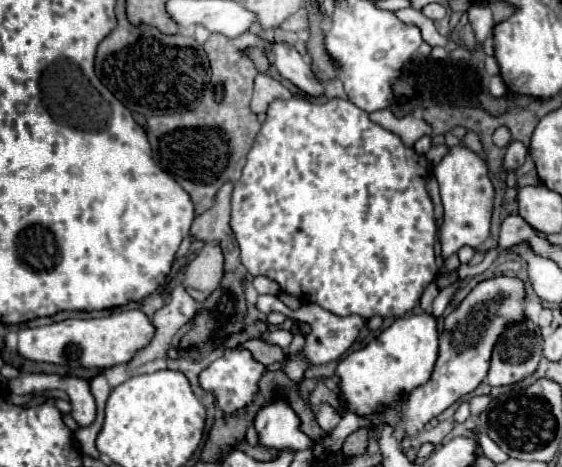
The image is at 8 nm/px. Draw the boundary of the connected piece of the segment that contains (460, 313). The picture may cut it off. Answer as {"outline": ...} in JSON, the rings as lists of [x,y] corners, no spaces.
{"outline":[[[496,276],[478,282],[462,304],[444,318],[444,330],[440,334],[440,350],[434,372],[430,380],[414,388],[408,400],[402,404],[402,424],[404,434],[420,432],[432,418],[460,400],[464,394],[470,394],[488,374],[492,348],[496,346],[500,334],[518,322],[526,320],[524,312],[526,286],[520,278]]]}

